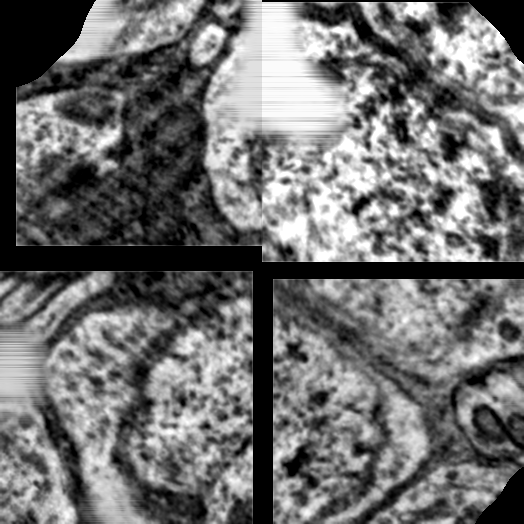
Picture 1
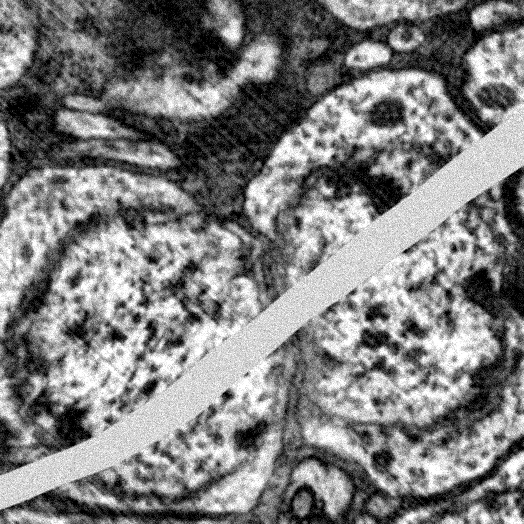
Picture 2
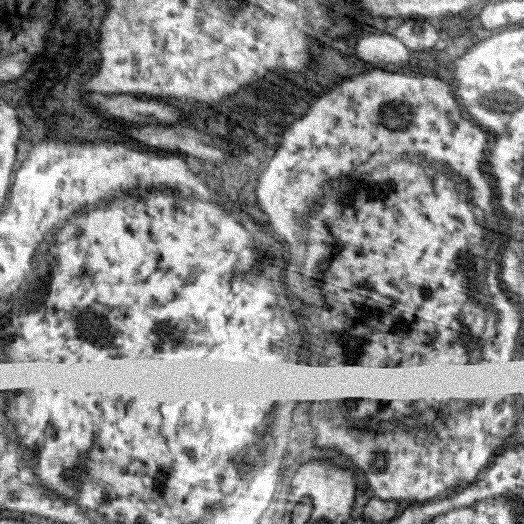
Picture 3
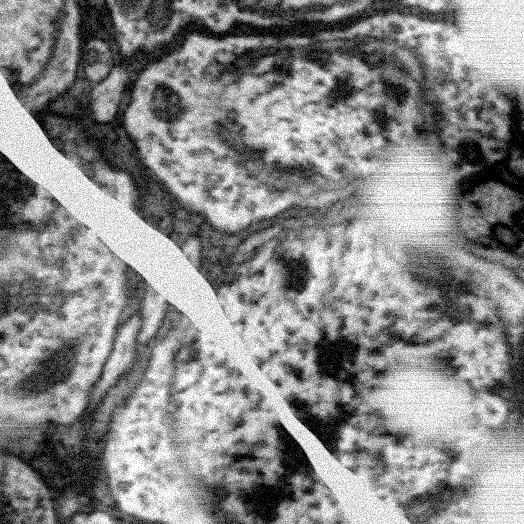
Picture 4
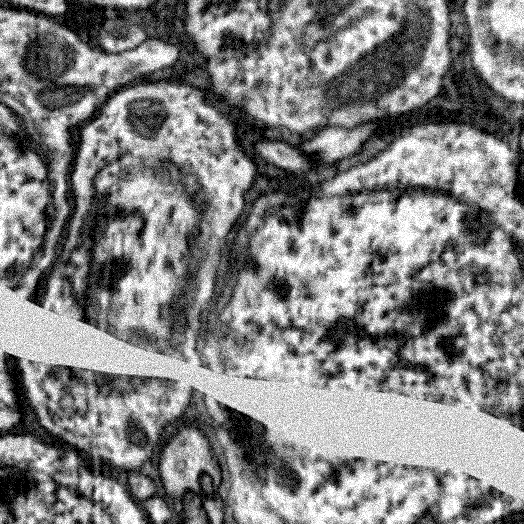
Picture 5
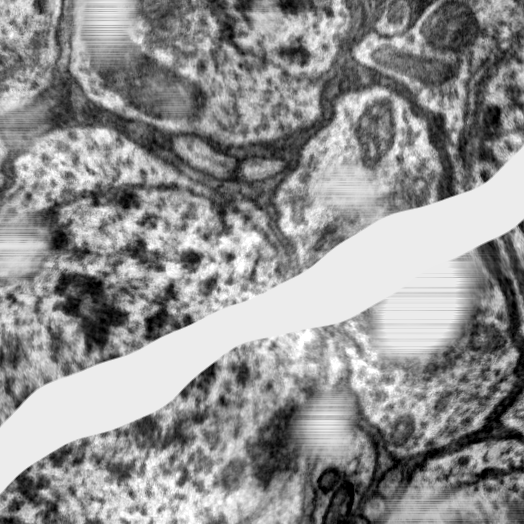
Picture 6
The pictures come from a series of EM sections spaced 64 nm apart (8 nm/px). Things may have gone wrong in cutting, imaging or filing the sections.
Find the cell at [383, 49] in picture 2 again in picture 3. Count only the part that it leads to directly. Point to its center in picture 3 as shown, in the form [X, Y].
[381, 50]

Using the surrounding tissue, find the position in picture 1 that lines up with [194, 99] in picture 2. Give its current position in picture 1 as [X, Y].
[120, 182]

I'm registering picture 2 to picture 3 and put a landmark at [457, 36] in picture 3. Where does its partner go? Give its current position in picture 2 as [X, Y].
[445, 35]

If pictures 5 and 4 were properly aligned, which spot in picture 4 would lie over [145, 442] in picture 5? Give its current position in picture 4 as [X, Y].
[469, 157]

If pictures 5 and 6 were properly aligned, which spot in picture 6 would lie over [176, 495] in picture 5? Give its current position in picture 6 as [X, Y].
[356, 499]

